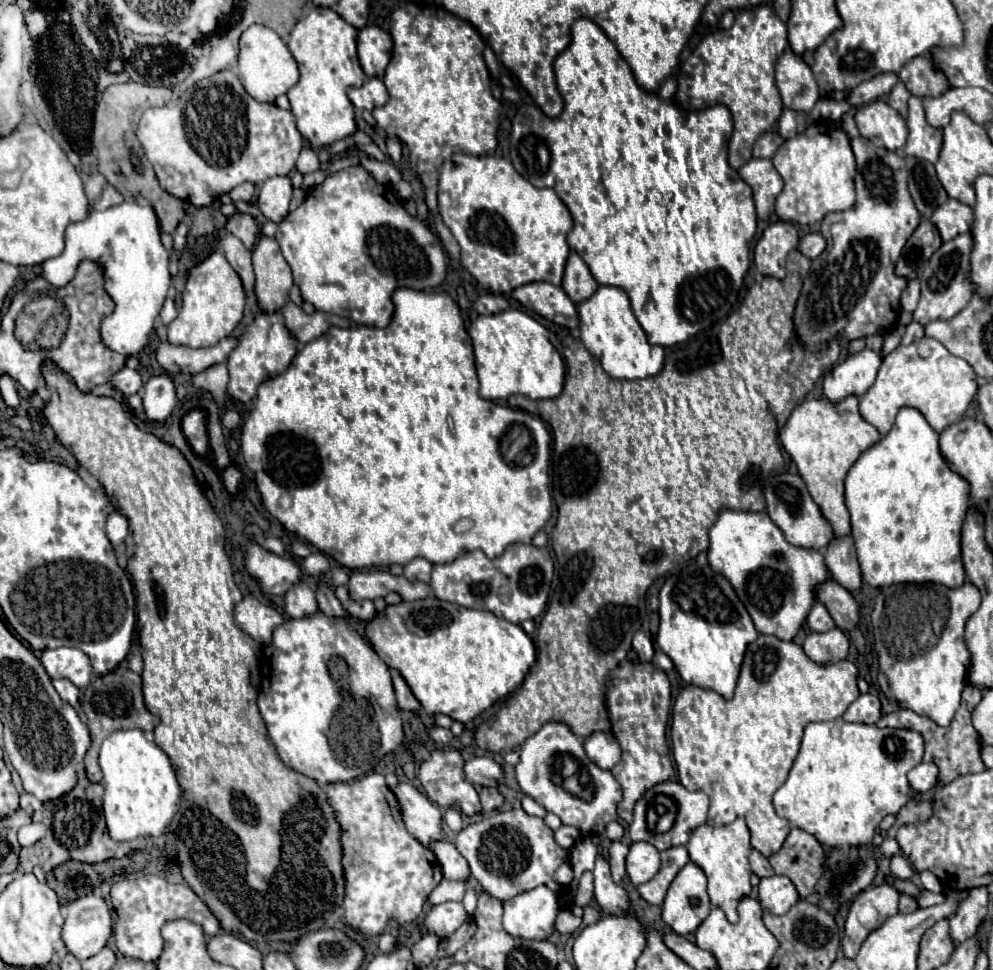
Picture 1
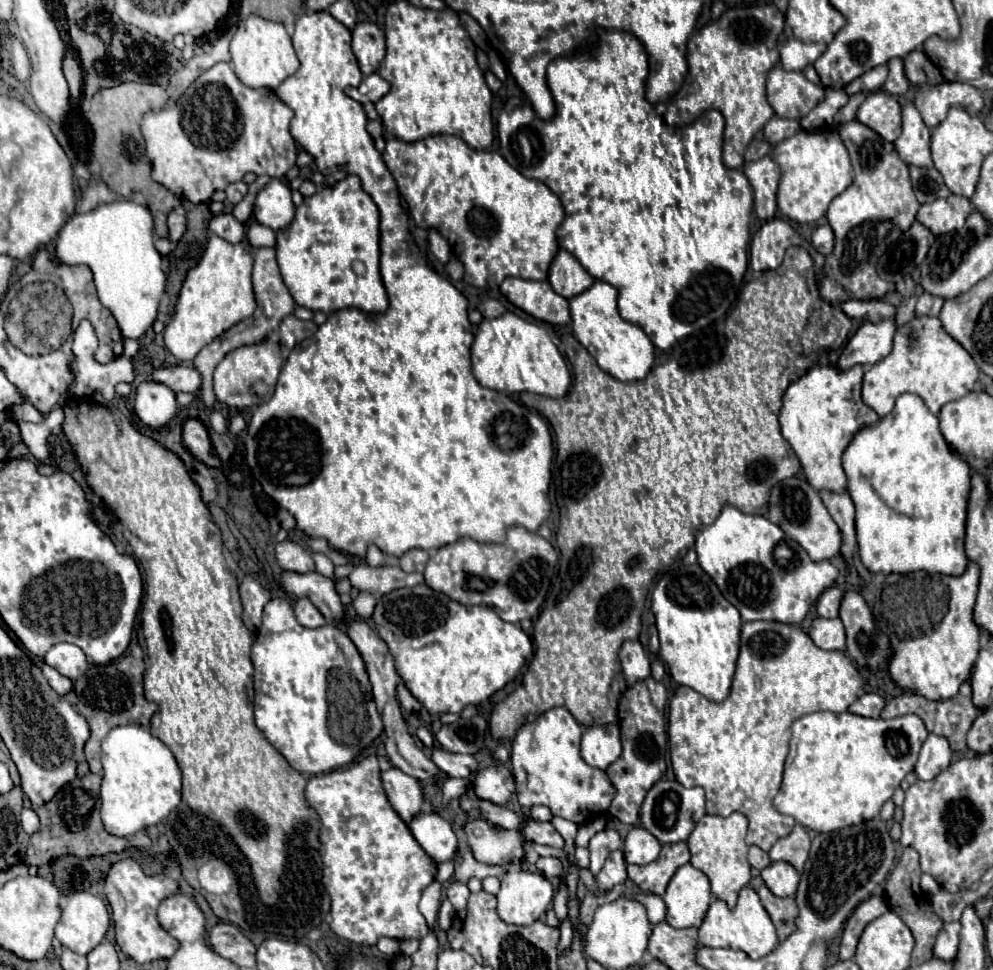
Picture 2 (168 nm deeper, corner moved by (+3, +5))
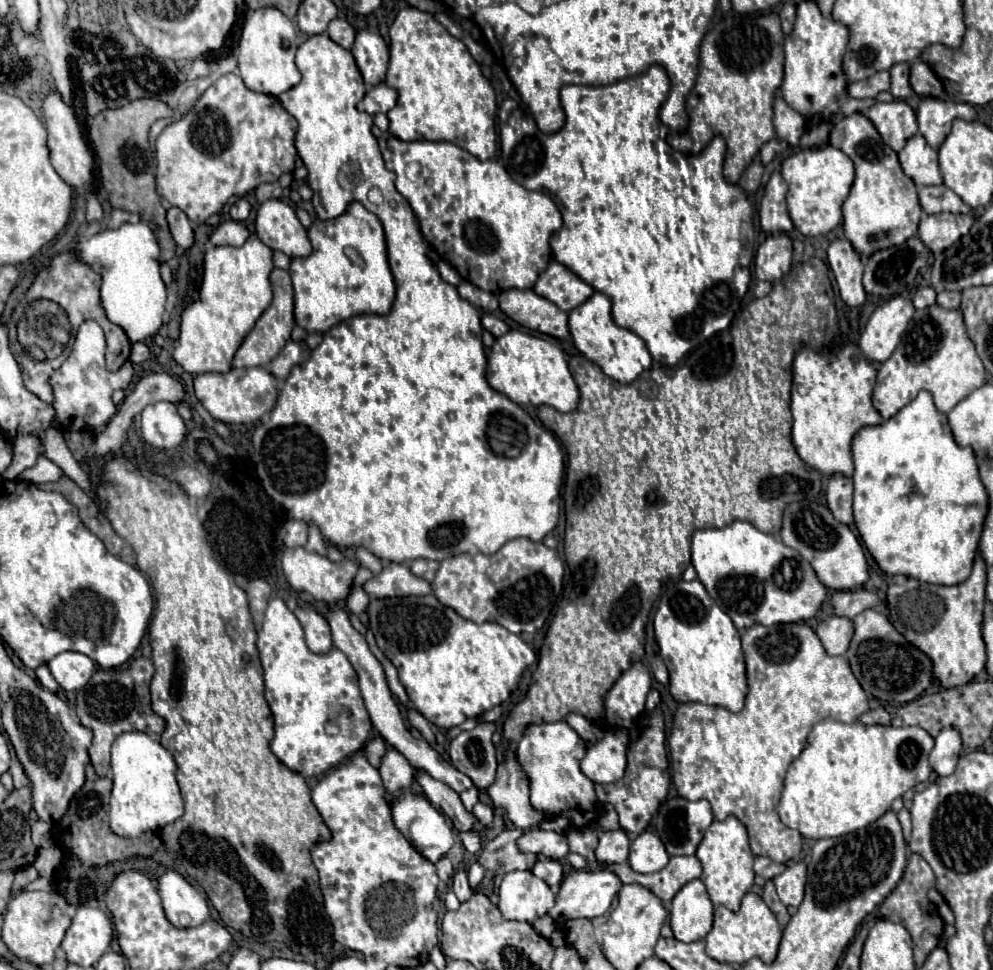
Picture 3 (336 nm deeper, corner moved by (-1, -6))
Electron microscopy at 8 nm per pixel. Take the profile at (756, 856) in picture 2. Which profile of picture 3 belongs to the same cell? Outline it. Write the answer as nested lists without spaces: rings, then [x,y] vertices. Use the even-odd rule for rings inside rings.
[[[754,858],[754,872],[766,880],[770,878],[776,878],[780,872],[784,872],[784,864],[778,864],[774,860],[768,860],[768,858]]]

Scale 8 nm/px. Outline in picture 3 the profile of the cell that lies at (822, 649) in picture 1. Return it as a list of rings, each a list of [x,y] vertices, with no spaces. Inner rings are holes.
[[[832,614],[818,624],[816,634],[822,640],[828,654],[832,654],[832,656],[846,654],[846,650],[850,646],[850,640],[854,636],[854,624],[852,624],[850,618]]]

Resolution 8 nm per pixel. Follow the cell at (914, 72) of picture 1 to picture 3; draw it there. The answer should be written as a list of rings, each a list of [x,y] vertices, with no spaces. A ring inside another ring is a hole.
[[[914,62],[910,70],[910,84],[918,96],[944,96],[944,86],[940,78],[930,70],[926,62]]]

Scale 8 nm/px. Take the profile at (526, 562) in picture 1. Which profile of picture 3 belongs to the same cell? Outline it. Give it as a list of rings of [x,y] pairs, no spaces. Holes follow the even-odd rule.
[[[518,538],[518,540],[512,540],[506,546],[502,546],[492,556],[458,554],[458,556],[442,560],[432,586],[434,586],[434,596],[442,604],[448,604],[448,608],[456,610],[462,618],[468,618],[478,624],[498,622],[500,626],[508,628],[510,632],[522,634],[522,632],[538,632],[546,624],[546,620],[552,614],[552,608],[562,592],[562,576],[564,576],[564,562],[560,560],[556,550],[546,548],[542,542]]]

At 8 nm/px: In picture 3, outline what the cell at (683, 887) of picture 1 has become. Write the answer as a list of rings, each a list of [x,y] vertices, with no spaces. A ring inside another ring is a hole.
[[[692,880],[682,886],[670,908],[674,938],[680,942],[702,940],[712,930],[712,910],[714,906],[700,880]]]

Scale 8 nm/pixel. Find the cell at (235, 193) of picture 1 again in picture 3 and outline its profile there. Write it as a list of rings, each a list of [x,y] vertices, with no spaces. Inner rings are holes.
[[[240,198],[236,204],[232,204],[232,206],[230,206],[230,218],[232,218],[232,220],[242,222],[242,220],[246,220],[246,218],[248,218],[250,210],[252,210],[250,202],[248,202],[248,200],[244,200],[244,198]]]

